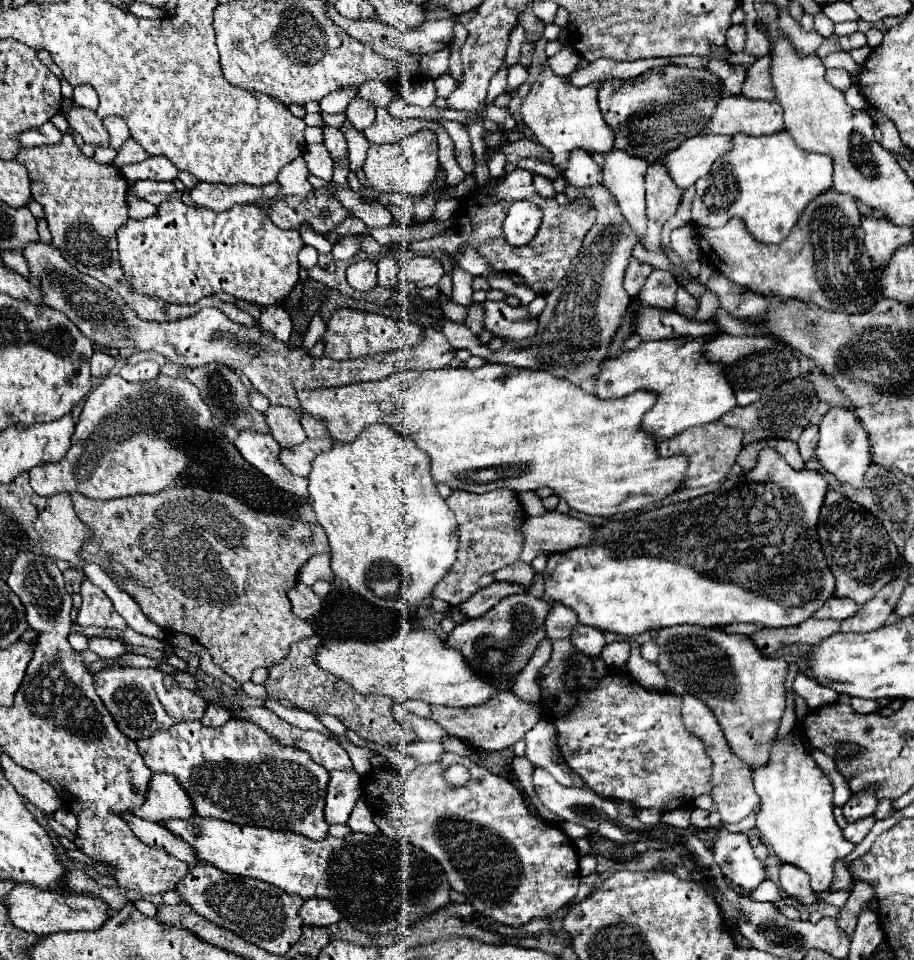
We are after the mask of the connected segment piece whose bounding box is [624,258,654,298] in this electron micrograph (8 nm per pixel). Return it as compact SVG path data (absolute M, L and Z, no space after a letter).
M632 258L632 262L626 268L626 276L624 276L624 290L628 292L630 298L636 298L638 296L638 292L642 290L644 282L648 280L648 274L652 270L654 268L650 264L644 264L644 262Z

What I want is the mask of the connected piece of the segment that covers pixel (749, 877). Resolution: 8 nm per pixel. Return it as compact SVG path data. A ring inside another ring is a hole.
M720 826L714 838L714 858L722 874L744 890L754 890L766 880L764 864L754 856L746 834L734 834Z

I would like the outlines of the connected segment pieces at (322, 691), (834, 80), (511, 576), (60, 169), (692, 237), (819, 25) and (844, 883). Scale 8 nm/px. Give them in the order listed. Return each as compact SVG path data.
M312 636L300 642L294 642L290 646L290 654L284 658L284 662L276 662L276 666L268 668L268 680L264 682L264 688L274 698L286 698L294 706L316 712L316 714L332 714L336 716L348 730L354 730L364 740L374 742L410 742L416 740L416 734L410 726L400 724L394 714L392 706L394 700L388 696L366 696L358 694L348 686L344 680L328 674L320 666L316 666L316 650L320 648L322 638Z
M830 68L830 70L826 72L826 80L828 80L834 88L838 88L838 90L842 90L842 92L846 92L846 90L850 88L850 84L852 84L850 74L848 74L846 70L842 70L842 68Z
M520 560L520 562L514 562L512 566L506 566L506 568L498 570L498 572L494 572L494 578L496 578L498 582L508 580L508 582L524 584L524 586L530 586L532 576L534 576L532 566L530 566L530 564L526 564L526 562L522 562L522 560Z
M64 132L62 142L58 142L56 146L22 148L16 160L28 170L32 182L32 200L36 200L44 208L44 218L48 222L52 242L58 246L62 256L82 274L88 274L110 286L116 294L122 296L126 304L134 306L140 318L156 322L178 320L196 314L200 308L214 306L234 322L254 326L254 318L248 312L240 310L236 304L222 302L216 296L206 296L196 304L176 306L160 302L158 298L136 294L132 286L128 286L128 280L124 278L124 268L118 262L116 242L116 230L128 220L128 182L114 164L100 164L94 158L84 156L70 132Z
M686 224L682 228L672 230L670 234L670 248L678 254L682 262L696 262L700 260L700 248L698 248L698 238L696 238L696 228L692 224Z
M820 12L814 16L814 30L822 36L832 36L834 34L834 22Z
M836 860L836 866L834 866L834 880L832 880L830 892L838 892L838 890L850 892L852 886L854 886L854 880L852 880L850 874L848 874L846 862L844 862L844 860Z

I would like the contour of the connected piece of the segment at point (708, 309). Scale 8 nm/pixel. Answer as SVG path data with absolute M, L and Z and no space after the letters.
M706 290L702 294L702 298L698 300L698 314L696 314L696 320L710 320L712 318L712 312L718 308L718 298Z

